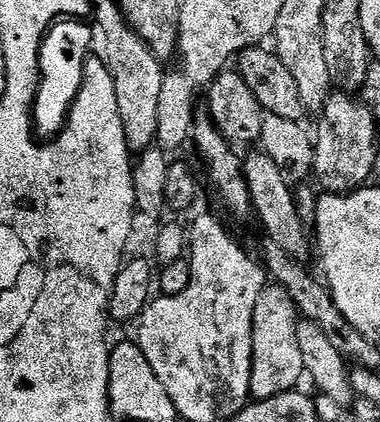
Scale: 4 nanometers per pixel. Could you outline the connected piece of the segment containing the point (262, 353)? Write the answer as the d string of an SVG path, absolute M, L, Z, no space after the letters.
M276 282L266 283L265 289L259 294L259 302L255 302L255 314L253 315L253 366L251 368L250 397L253 400L266 400L275 398L275 394L292 392L298 387L297 384L306 375L303 366L303 353L299 351L299 334L297 326L299 313L291 294Z

